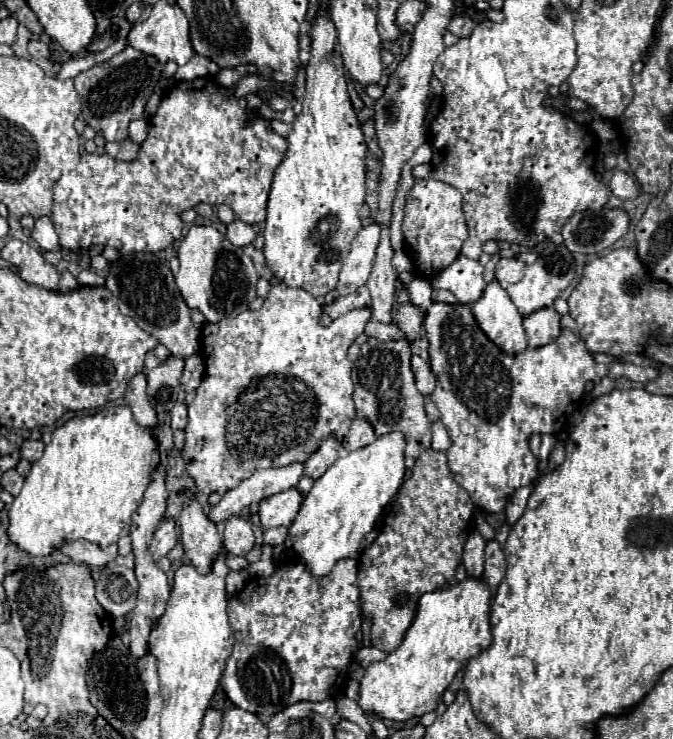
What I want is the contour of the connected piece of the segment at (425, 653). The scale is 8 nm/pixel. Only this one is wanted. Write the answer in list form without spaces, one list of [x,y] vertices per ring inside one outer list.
[[[466,577],[456,585],[422,595],[402,645],[384,661],[366,667],[358,705],[370,715],[396,721],[434,711],[462,663],[492,643],[489,611],[490,587],[482,577]]]

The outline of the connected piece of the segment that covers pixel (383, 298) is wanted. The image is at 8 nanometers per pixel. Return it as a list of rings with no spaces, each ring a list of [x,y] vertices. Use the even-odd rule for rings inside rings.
[[[386,227],[380,233],[380,245],[377,247],[374,269],[366,283],[366,287],[370,289],[370,295],[372,295],[372,319],[386,323],[386,325],[392,323],[392,305],[394,305],[394,297],[396,297],[394,283],[398,279],[398,273],[390,263],[392,255],[394,255],[394,251],[390,247],[390,233]]]

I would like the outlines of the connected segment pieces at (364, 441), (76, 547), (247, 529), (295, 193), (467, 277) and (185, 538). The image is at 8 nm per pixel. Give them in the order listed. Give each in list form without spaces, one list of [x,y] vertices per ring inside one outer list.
[[[356,419],[356,421],[352,421],[350,431],[344,441],[346,441],[346,451],[356,451],[356,449],[362,449],[362,447],[374,443],[376,435],[374,435],[374,429],[368,421]]]
[[[74,541],[74,543],[66,543],[66,547],[62,547],[62,553],[68,555],[74,563],[84,563],[90,569],[102,569],[118,557],[118,545],[110,545],[102,549],[94,543]]]
[[[240,517],[228,519],[224,529],[224,547],[230,555],[246,557],[254,547],[254,531],[250,521]]]
[[[320,13],[312,21],[308,35],[312,37],[312,49],[306,67],[306,97],[302,101],[300,115],[292,123],[292,133],[286,139],[286,157],[274,173],[272,189],[268,195],[264,257],[272,275],[282,283],[288,287],[300,287],[312,293],[316,299],[324,299],[336,287],[342,261],[350,253],[350,245],[362,229],[358,211],[364,205],[366,197],[366,141],[348,94],[346,70],[338,51],[334,23],[330,23],[330,17]]]
[[[458,255],[452,265],[430,279],[434,289],[448,289],[460,303],[474,303],[484,291],[484,267],[464,255]]]
[[[190,499],[190,503],[182,509],[178,525],[182,533],[180,541],[188,559],[198,569],[198,573],[208,573],[210,563],[222,545],[222,537],[218,537],[216,525],[202,511],[198,499]]]

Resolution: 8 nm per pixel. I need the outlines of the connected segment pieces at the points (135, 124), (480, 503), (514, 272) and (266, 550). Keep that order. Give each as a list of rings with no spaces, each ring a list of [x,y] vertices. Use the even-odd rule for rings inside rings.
[[[134,119],[134,121],[130,123],[130,127],[128,127],[130,139],[132,139],[134,143],[142,143],[142,141],[146,139],[146,127],[148,127],[146,119]]]
[[[416,277],[410,285],[408,285],[408,293],[410,293],[410,301],[424,313],[424,329],[426,329],[426,339],[428,339],[428,343],[430,343],[430,349],[428,349],[428,353],[430,353],[430,367],[432,367],[432,373],[438,377],[438,387],[434,389],[434,393],[430,395],[432,397],[432,401],[436,403],[436,407],[440,409],[440,413],[442,413],[442,423],[446,425],[446,429],[448,429],[448,433],[450,433],[450,439],[452,439],[452,447],[446,451],[446,455],[448,455],[448,467],[450,467],[450,471],[452,471],[452,475],[454,475],[454,481],[462,487],[462,489],[466,489],[468,491],[468,495],[470,495],[470,499],[474,501],[474,505],[476,507],[480,507],[480,509],[484,509],[484,511],[490,511],[490,513],[498,513],[498,511],[502,511],[504,507],[506,507],[506,501],[508,501],[508,497],[518,489],[518,487],[522,487],[522,483],[524,485],[530,485],[532,481],[536,481],[536,477],[540,475],[540,471],[538,471],[538,459],[532,455],[532,451],[530,451],[530,437],[532,435],[557,435],[560,432],[564,431],[568,428],[568,425],[561,425],[561,421],[556,421],[556,419],[561,419],[561,415],[569,416],[575,408],[577,408],[578,403],[581,399],[577,400],[577,402],[572,401],[571,408],[569,406],[565,406],[565,402],[568,400],[570,395],[580,395],[579,398],[584,395],[584,385],[586,385],[586,381],[596,381],[596,361],[592,359],[592,355],[588,353],[588,349],[584,347],[584,343],[580,341],[580,339],[576,339],[576,335],[572,333],[572,331],[568,331],[568,329],[564,329],[562,333],[560,333],[560,337],[556,339],[556,343],[548,343],[548,345],[544,345],[544,347],[536,347],[536,349],[524,349],[524,353],[518,353],[518,355],[508,355],[508,353],[504,353],[502,349],[498,349],[484,333],[482,333],[482,329],[476,325],[476,319],[474,319],[474,315],[472,315],[472,311],[470,311],[470,307],[468,305],[448,305],[448,303],[440,303],[440,301],[432,301],[432,287],[430,287],[430,283],[426,281],[426,279],[420,279],[420,277]]]
[[[516,257],[500,259],[498,265],[496,265],[496,279],[500,281],[502,287],[514,285],[514,283],[518,283],[524,277],[524,269],[526,269],[526,263],[522,263]]]
[[[264,545],[262,547],[262,559],[258,563],[250,565],[250,573],[254,575],[262,575],[262,577],[272,577],[276,571],[276,565],[272,561],[272,547]]]

